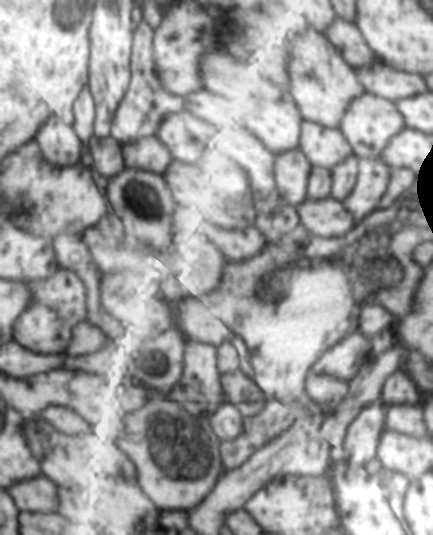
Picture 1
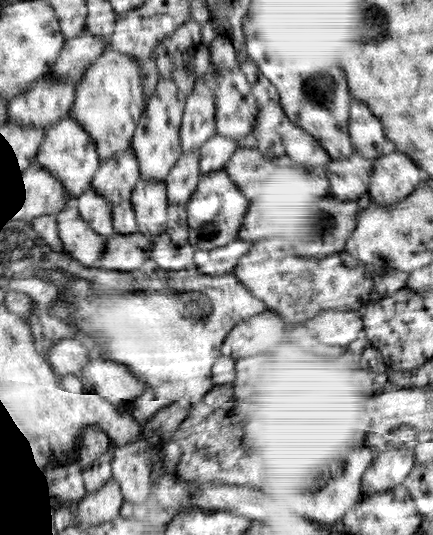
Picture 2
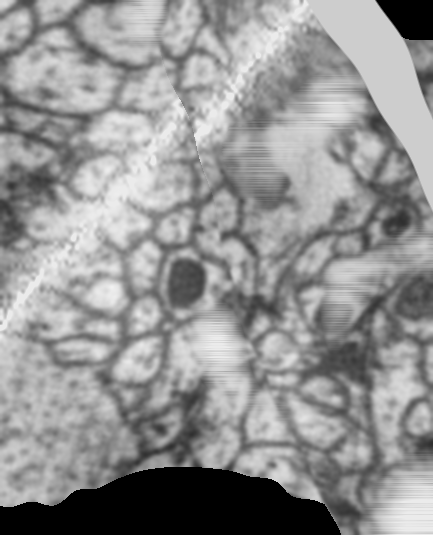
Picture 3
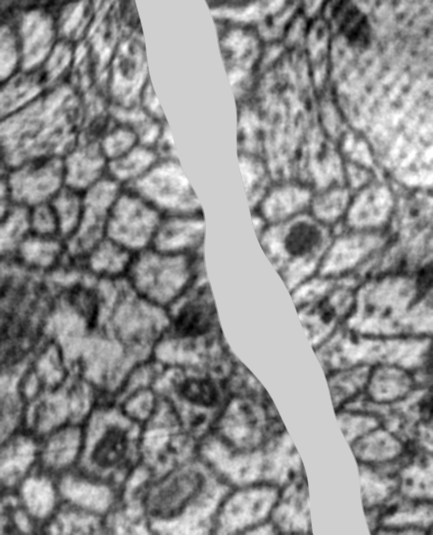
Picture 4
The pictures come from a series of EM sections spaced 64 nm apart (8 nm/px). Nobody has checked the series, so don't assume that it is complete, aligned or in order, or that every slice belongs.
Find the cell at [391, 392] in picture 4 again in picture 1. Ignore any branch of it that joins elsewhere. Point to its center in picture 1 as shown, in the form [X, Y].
[58, 302]

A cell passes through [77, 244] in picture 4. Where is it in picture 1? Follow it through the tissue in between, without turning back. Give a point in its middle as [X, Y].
[275, 219]

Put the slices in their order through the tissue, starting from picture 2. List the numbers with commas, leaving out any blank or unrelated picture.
2, 1, 3, 4

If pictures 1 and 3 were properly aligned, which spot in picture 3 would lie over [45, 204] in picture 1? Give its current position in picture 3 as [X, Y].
[187, 381]

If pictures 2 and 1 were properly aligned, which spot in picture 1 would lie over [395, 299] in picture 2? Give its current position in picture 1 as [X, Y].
[62, 274]

